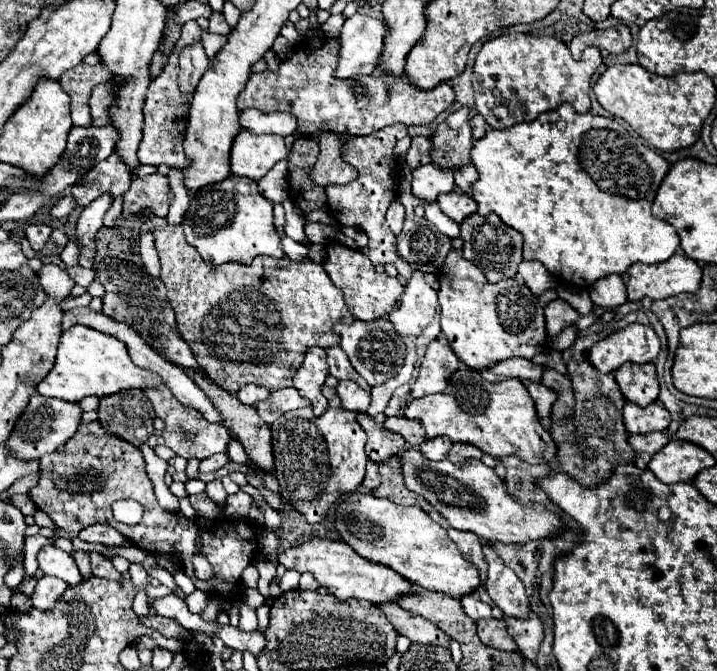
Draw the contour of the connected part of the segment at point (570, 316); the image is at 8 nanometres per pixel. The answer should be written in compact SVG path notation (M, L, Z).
M555 299L545 307L545 323L547 323L547 333L557 335L565 327L573 325L579 319L579 313L565 301Z

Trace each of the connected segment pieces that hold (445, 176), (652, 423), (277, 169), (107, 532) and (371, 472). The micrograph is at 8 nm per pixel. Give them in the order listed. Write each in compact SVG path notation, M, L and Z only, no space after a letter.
M433 163L419 167L413 173L413 195L423 203L435 203L439 195L455 189L453 171L441 171Z
M659 401L647 405L647 407L639 407L635 403L625 403L623 423L625 423L625 429L629 431L629 435L665 431L671 423L671 415Z
M283 159L281 163L275 163L275 167L271 167L269 175L265 175L263 179L257 181L259 183L259 193L273 201L273 203L283 203L289 197L289 179L287 179L287 159Z
M95 524L83 529L79 533L81 539L89 541L89 543L101 543L105 545L120 546L125 537L117 531L117 529L106 524Z
M369 461L369 463L367 463L367 473L365 473L365 479L363 479L363 487L367 487L369 491L373 491L373 489L379 487L379 483L381 483L379 467L377 467L377 463Z

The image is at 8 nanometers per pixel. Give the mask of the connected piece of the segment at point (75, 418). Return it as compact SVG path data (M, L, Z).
M33 395L25 413L17 419L13 435L5 443L9 453L17 459L39 459L45 453L57 449L57 445L67 443L79 427L81 409L77 403L65 403L61 399L45 399L43 395Z

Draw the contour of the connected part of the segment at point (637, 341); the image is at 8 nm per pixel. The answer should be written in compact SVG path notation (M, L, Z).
M641 323L627 325L621 331L601 339L589 353L591 363L601 373L613 373L623 363L653 363L659 355L659 337Z

